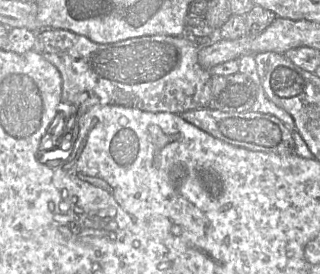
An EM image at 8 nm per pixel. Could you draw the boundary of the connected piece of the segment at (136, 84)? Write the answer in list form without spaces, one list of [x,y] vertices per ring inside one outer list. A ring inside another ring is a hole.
[[[42,29],[39,32],[36,32],[36,41],[33,46],[33,51],[52,63],[60,72],[62,77],[62,94],[61,94],[61,101],[62,101],[62,109],[64,110],[64,114],[60,114],[60,117],[57,119],[57,124],[52,124],[50,126],[50,133],[47,133],[45,136],[42,137],[42,142],[39,144],[37,151],[36,151],[36,160],[42,164],[58,164],[63,162],[73,154],[73,146],[74,142],[70,142],[70,145],[66,146],[65,141],[65,132],[73,132],[72,137],[73,141],[78,139],[78,124],[77,121],[79,118],[88,110],[90,107],[94,105],[120,105],[130,108],[137,108],[143,111],[149,112],[170,112],[170,113],[183,113],[188,110],[198,109],[198,108],[207,108],[211,99],[211,78],[212,75],[209,70],[204,69],[198,62],[198,52],[199,42],[189,36],[189,35],[182,35],[182,36],[169,36],[169,35],[150,35],[150,36],[142,36],[142,37],[134,37],[130,39],[126,39],[123,41],[118,41],[115,43],[108,43],[108,44],[99,44],[91,41],[89,38],[83,35],[79,35],[73,33],[72,31],[65,30],[65,29]]]

